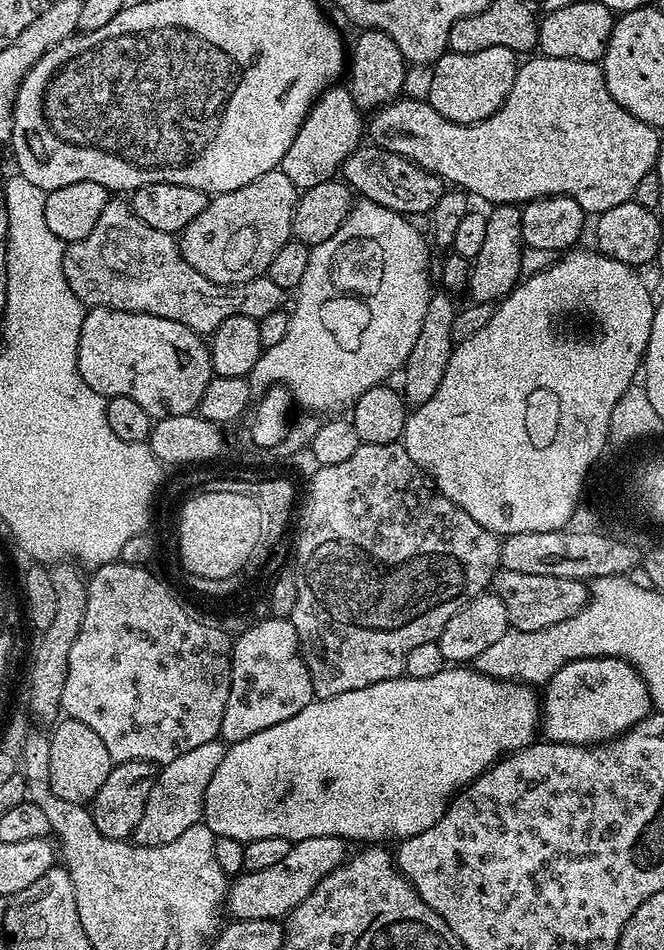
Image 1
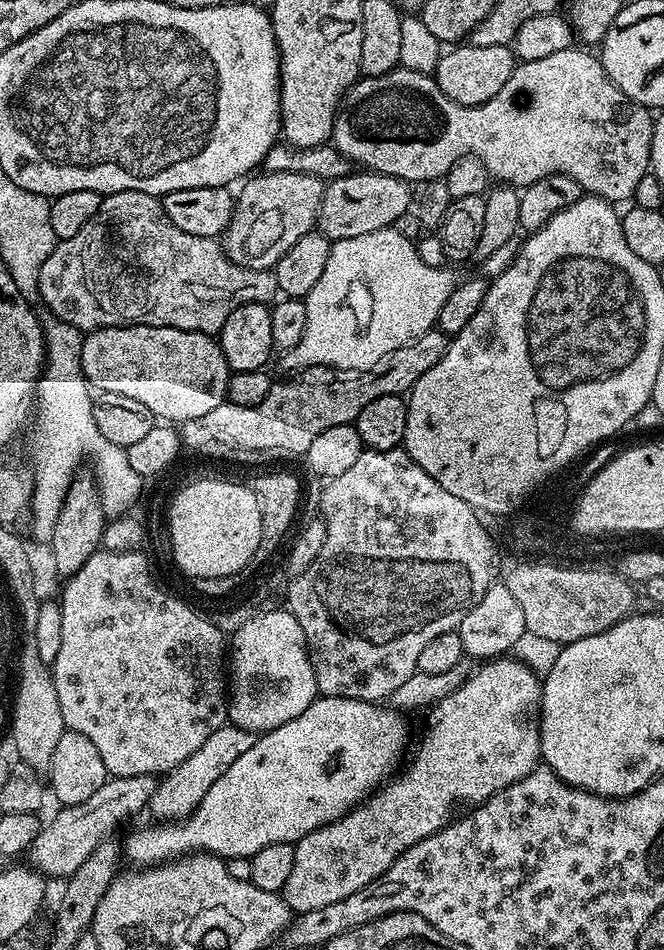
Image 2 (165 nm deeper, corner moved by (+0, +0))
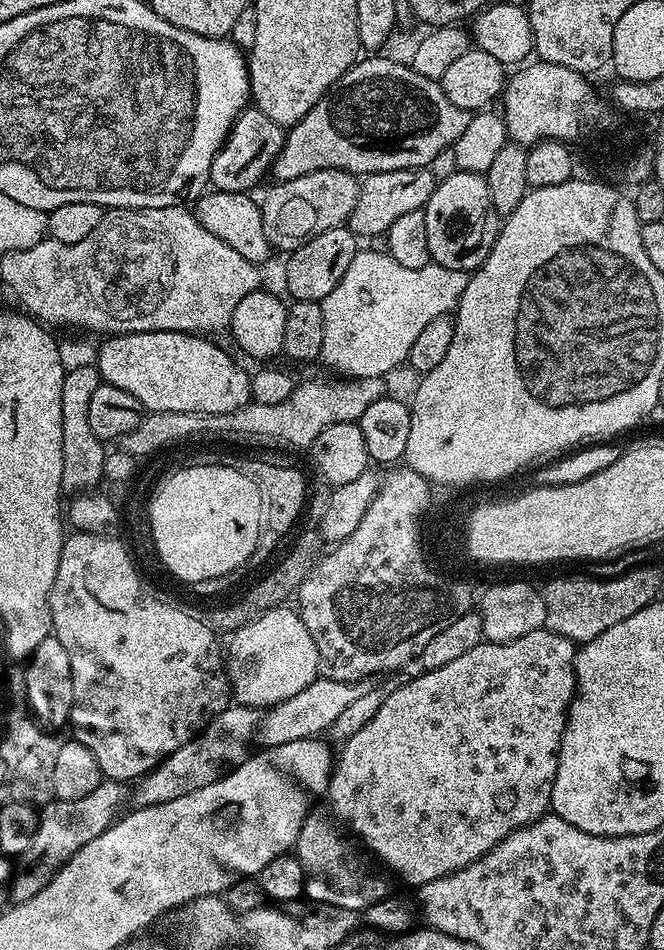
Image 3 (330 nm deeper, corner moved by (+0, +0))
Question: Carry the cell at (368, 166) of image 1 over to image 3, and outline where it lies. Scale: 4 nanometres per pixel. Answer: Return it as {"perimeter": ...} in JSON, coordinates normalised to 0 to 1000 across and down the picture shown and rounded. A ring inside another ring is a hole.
{"perimeter":[[[384,112],[369,113],[361,123],[349,129],[337,153],[328,162],[322,162],[322,171],[316,171],[315,195],[327,202],[378,203],[378,198],[398,184],[402,186],[408,182],[428,153],[429,142],[429,132],[413,128],[413,124],[401,124],[401,120],[395,120],[395,116]]]}

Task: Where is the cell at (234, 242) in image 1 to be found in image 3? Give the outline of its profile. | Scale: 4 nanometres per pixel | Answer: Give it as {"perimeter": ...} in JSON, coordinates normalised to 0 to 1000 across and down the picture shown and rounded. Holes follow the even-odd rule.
{"perimeter":[[[486,177],[467,183],[455,183],[441,189],[425,189],[411,193],[411,198],[399,204],[398,211],[390,212],[392,224],[395,225],[395,238],[401,242],[401,251],[411,262],[437,267],[444,261],[453,261],[467,251],[485,246],[491,242],[523,237],[524,227],[533,221],[533,213],[539,213],[542,203],[542,189],[529,181],[517,181],[508,177]]]}

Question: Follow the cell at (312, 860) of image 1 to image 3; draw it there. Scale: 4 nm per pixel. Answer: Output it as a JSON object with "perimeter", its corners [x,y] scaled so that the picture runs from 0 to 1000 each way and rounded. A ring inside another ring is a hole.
{"perimeter":[[[822,659],[774,672],[774,676],[744,678],[726,676],[696,688],[673,701],[660,701],[634,706],[634,712],[614,716],[610,720],[596,720],[590,729],[569,743],[569,749],[545,768],[529,772],[524,779],[505,793],[500,817],[494,820],[494,833],[468,852],[458,863],[455,874],[446,883],[443,900],[458,913],[458,943],[465,948],[495,951],[497,954],[520,955],[541,961],[554,957],[571,947],[592,942],[610,931],[616,937],[634,935],[642,928],[675,922],[679,918],[708,912],[726,899],[761,884],[774,874],[812,863],[827,854],[831,845],[831,828],[840,811],[843,782],[852,768],[855,745],[867,731],[867,687],[869,679],[858,672],[839,665],[830,665]]]}

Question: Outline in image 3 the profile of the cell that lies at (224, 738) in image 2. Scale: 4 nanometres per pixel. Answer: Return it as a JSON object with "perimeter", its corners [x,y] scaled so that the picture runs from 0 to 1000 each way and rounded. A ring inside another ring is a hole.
{"perimeter":[[[477,714],[473,718],[467,718],[467,722],[461,722],[461,726],[449,726],[443,735],[432,735],[423,741],[402,746],[386,768],[384,782],[399,787],[411,787],[431,781],[486,776],[489,774],[486,771],[505,763],[515,747],[521,747],[521,743],[527,743],[533,735],[545,735],[545,731],[551,731],[554,725],[556,721],[548,718]]]}

